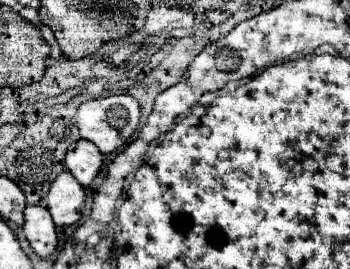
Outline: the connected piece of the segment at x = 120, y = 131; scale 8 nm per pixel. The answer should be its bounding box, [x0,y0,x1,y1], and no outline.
[76,95,140,153]

